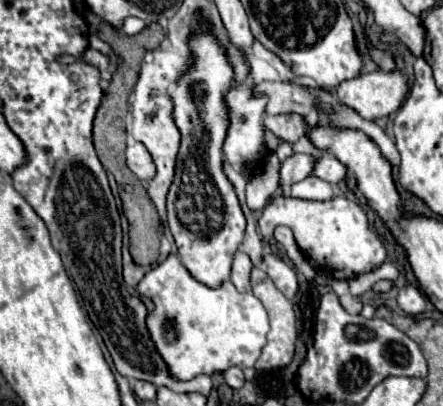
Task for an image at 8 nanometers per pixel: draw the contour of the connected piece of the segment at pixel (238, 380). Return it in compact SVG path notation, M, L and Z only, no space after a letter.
M230 367L224 371L224 379L232 389L240 389L244 385L244 373L240 367Z

